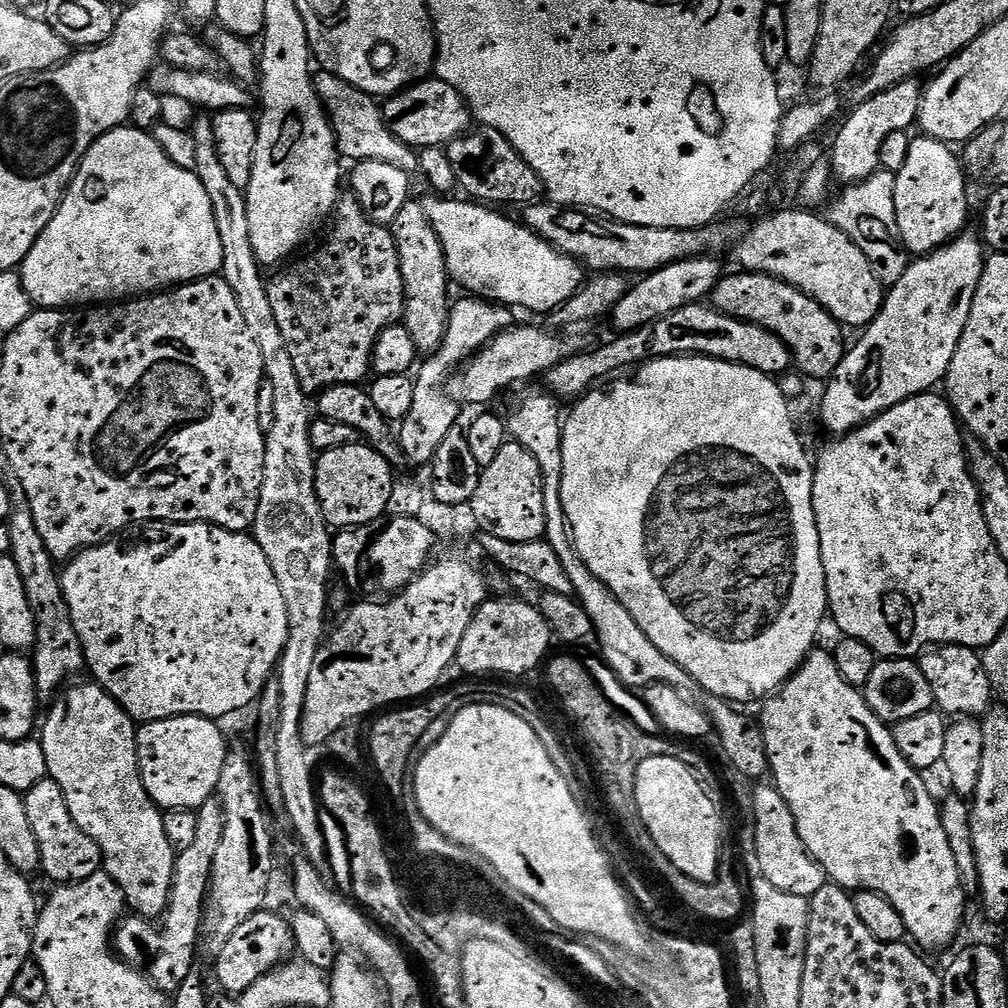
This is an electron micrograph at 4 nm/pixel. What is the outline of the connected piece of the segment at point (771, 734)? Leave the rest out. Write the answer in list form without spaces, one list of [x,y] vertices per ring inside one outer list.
[[[820,651],[811,652],[804,665],[763,701],[764,713],[758,716],[758,723],[764,732],[771,775],[776,775],[774,786],[790,806],[806,850],[824,867],[831,883],[849,890],[881,892],[902,914],[908,936],[921,949],[944,948],[964,924],[968,896],[942,826],[941,805],[932,797],[923,775],[902,758],[891,727],[870,710],[863,691],[838,674],[835,655]]]

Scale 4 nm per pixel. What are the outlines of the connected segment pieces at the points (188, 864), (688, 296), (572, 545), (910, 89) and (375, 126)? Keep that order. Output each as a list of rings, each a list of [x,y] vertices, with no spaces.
[[[197,842],[190,850],[179,853],[176,857],[172,897],[159,923],[128,914],[114,929],[114,948],[119,959],[143,970],[148,979],[165,994],[175,994],[194,971],[195,964],[192,963],[196,960],[196,947],[201,947],[202,929],[206,924],[213,866],[214,851],[211,847],[203,848],[203,843]]]
[[[705,254],[674,262],[657,272],[649,272],[637,285],[629,287],[628,292],[612,307],[610,319],[617,333],[633,332],[682,306],[690,306],[707,301],[716,288],[722,269],[715,255]]]
[[[551,391],[536,392],[533,396],[528,396],[516,408],[516,413],[507,417],[508,435],[517,444],[521,444],[530,454],[534,454],[534,462],[538,462],[538,470],[542,470],[544,479],[544,497],[546,498],[546,526],[544,536],[550,546],[554,546],[554,552],[562,561],[562,566],[566,569],[566,574],[570,577],[572,591],[581,606],[590,614],[590,622],[594,633],[594,640],[600,643],[600,652],[604,655],[604,660],[608,663],[608,668],[625,684],[628,688],[643,690],[652,684],[669,684],[681,690],[688,690],[693,687],[692,675],[674,658],[666,658],[650,638],[638,626],[634,614],[622,606],[622,602],[586,566],[586,562],[578,554],[576,549],[576,539],[572,536],[572,528],[568,525],[568,519],[562,506],[562,438],[564,437],[565,417],[560,416],[561,401],[553,396]]]
[[[919,79],[903,80],[890,90],[874,94],[874,98],[859,101],[856,109],[843,117],[844,125],[836,132],[836,141],[832,144],[830,172],[833,177],[844,180],[845,185],[859,184],[881,171],[880,155],[882,142],[895,132],[908,132],[920,119],[920,107],[924,97],[924,88]]]
[[[327,70],[321,71],[315,77],[316,92],[328,113],[328,120],[332,124],[332,132],[336,136],[336,148],[345,161],[359,162],[361,160],[377,160],[390,162],[390,166],[398,166],[398,170],[409,174],[415,173],[420,167],[420,158],[417,149],[406,146],[390,130],[384,121],[381,105],[373,97],[362,90],[350,86],[342,78]]]

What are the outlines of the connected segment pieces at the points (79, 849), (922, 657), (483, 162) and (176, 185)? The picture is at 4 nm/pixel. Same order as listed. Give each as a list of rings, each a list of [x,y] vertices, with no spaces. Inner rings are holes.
[[[51,778],[38,782],[38,786],[23,793],[23,798],[30,830],[34,830],[34,842],[38,842],[39,871],[45,872],[53,880],[53,885],[77,884],[101,871],[104,859],[102,850],[98,850],[98,842],[94,842],[74,818],[70,818],[66,798]]]
[[[941,644],[920,653],[918,663],[934,690],[935,707],[948,718],[980,718],[993,707],[994,689],[986,674],[983,655],[977,649]]]
[[[477,127],[452,141],[447,145],[446,151],[454,165],[457,185],[461,189],[465,188],[473,201],[483,202],[488,206],[527,206],[537,203],[545,195],[542,178],[538,178],[530,162],[526,162],[526,158],[522,158],[522,154],[514,150],[512,143],[497,128]]]
[[[121,126],[107,132],[94,142],[94,146],[84,156],[76,177],[68,185],[68,190],[60,201],[54,218],[42,230],[38,242],[26,254],[23,264],[18,269],[25,293],[37,309],[58,308],[61,310],[80,310],[85,306],[107,306],[113,302],[123,302],[149,294],[171,290],[181,284],[191,284],[194,280],[202,280],[206,276],[214,276],[222,266],[222,237],[218,234],[218,222],[214,222],[214,206],[210,206],[210,194],[206,194],[206,186],[190,168],[178,166],[168,157],[166,150],[158,143],[151,131],[131,126]]]

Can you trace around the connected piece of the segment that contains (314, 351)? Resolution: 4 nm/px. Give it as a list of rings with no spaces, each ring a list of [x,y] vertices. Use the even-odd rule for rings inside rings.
[[[352,194],[341,195],[331,224],[328,241],[317,252],[310,253],[297,264],[281,267],[275,273],[277,276],[267,281],[274,322],[278,322],[278,330],[282,330],[286,350],[290,350],[294,370],[298,373],[298,382],[302,382],[302,390],[309,394],[319,394],[330,386],[367,381],[372,372],[374,346],[382,330],[404,319],[404,278],[391,227],[371,220]]]

